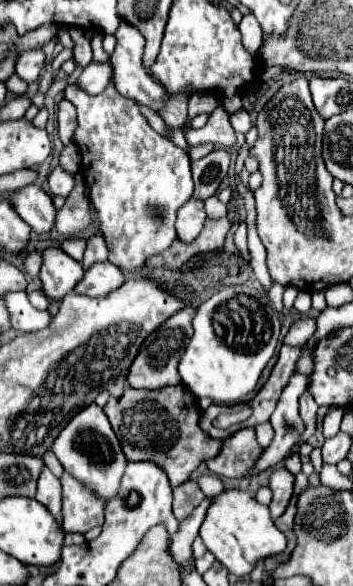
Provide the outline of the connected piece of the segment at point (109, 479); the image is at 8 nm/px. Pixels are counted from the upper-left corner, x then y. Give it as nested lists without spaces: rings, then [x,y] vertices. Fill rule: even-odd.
[[[96,403],[82,409],[64,427],[64,431],[60,431],[60,435],[56,437],[56,443],[52,445],[52,453],[58,457],[62,467],[74,479],[78,479],[84,487],[92,489],[106,503],[112,501],[118,495],[120,481],[122,481],[124,469],[128,465],[128,459],[126,459],[126,455],[120,447],[120,441],[118,441],[116,433],[110,427],[108,417],[104,415],[104,411]]]

